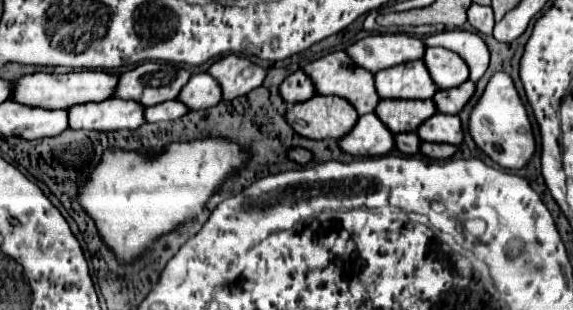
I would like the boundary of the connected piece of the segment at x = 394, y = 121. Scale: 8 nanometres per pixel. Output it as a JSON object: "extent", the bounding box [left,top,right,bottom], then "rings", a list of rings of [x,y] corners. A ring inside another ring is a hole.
{"extent":[377,100,435,132],"rings":[[[379,100],[377,118],[393,132],[415,132],[417,126],[435,114],[433,100]]]}

